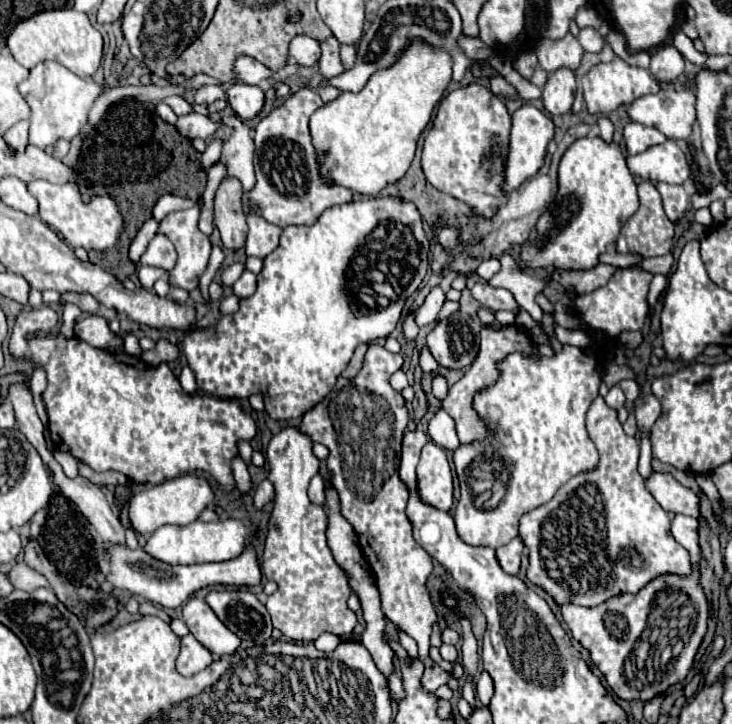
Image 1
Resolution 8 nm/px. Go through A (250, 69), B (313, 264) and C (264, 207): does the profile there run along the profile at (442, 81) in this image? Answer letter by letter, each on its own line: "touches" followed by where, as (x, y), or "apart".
A: apart
B: touches (370, 196)
C: touches (316, 156)

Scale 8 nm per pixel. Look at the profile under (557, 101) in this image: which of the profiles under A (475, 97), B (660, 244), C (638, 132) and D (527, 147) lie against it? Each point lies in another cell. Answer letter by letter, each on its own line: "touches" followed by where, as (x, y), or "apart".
A: apart
B: apart
C: apart
D: touches (545, 111)

